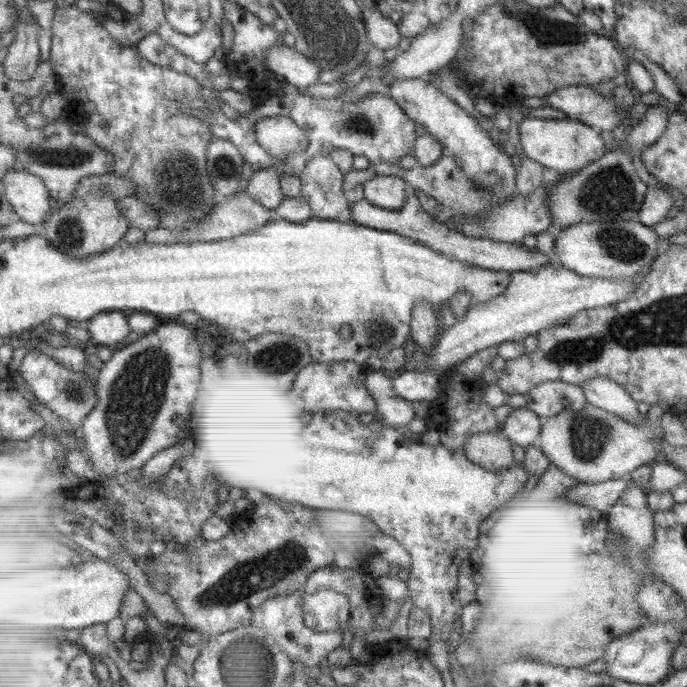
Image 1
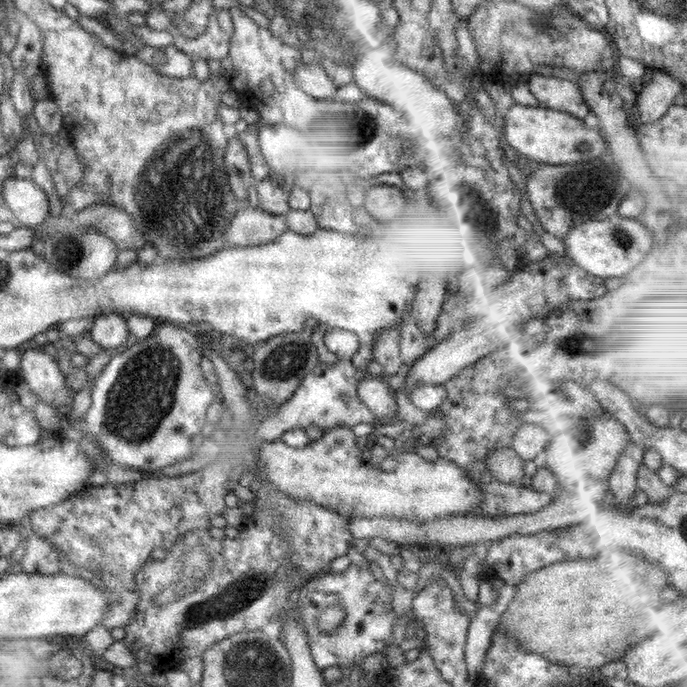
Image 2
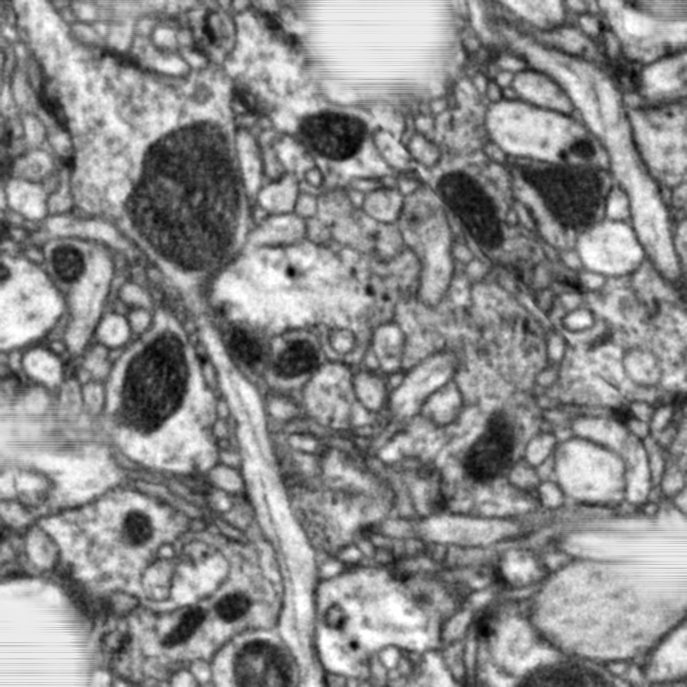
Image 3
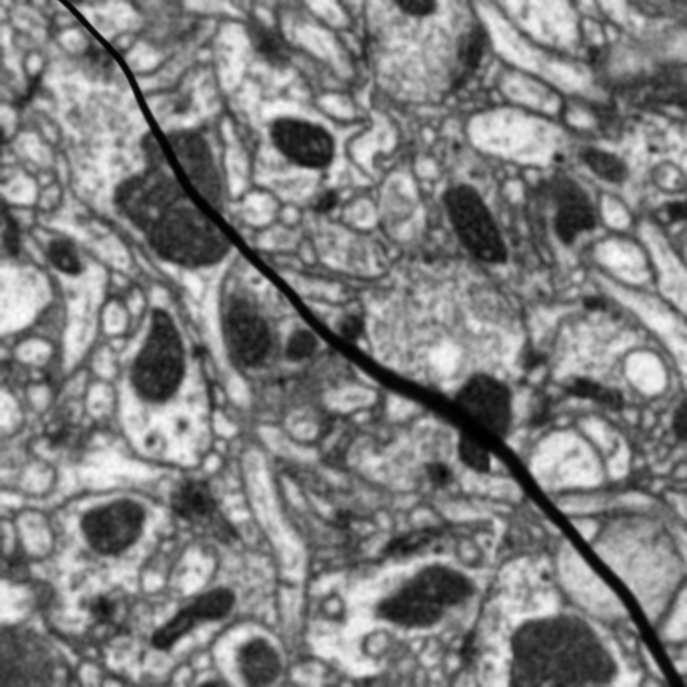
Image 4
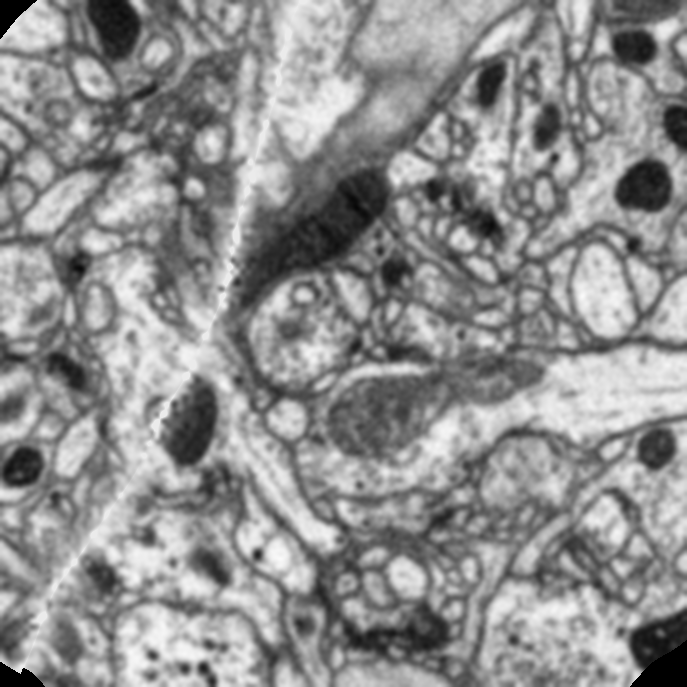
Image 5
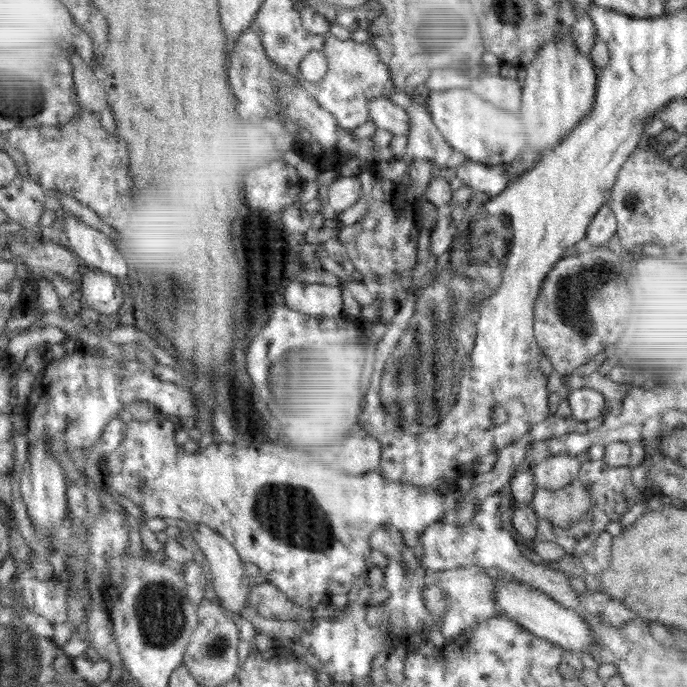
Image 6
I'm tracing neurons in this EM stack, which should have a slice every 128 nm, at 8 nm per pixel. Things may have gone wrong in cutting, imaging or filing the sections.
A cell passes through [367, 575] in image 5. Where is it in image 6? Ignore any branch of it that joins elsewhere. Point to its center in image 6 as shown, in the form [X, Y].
[561, 508]

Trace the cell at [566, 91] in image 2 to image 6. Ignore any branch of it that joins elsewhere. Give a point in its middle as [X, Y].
[505, 93]

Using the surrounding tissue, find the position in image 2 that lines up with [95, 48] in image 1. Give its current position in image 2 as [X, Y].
[99, 57]

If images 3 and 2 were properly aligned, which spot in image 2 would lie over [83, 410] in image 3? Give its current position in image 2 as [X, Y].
[77, 408]

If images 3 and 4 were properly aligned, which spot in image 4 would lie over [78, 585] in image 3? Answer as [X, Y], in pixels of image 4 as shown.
[74, 580]

